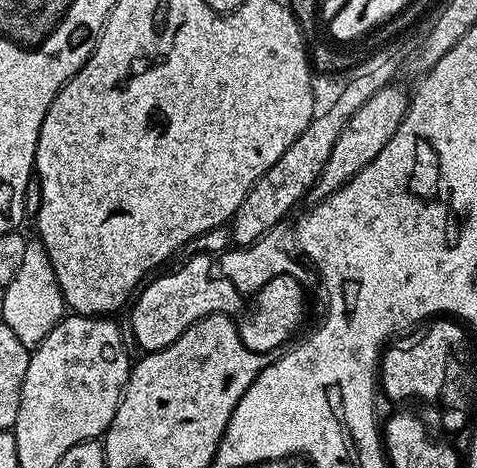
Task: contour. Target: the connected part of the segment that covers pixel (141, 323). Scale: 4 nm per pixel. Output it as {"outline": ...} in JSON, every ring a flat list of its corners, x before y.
{"outline":[[195,255,176,266,180,267,173,271,165,270,160,273,165,275,157,274,151,281,145,282,142,290,135,296,136,304,135,299,131,304,132,335,141,347,141,352,161,351,163,347,178,341,186,328,197,323,199,319,208,315,236,317,244,307,245,296,236,290,231,281,215,274,208,275,214,271,213,256]]}

